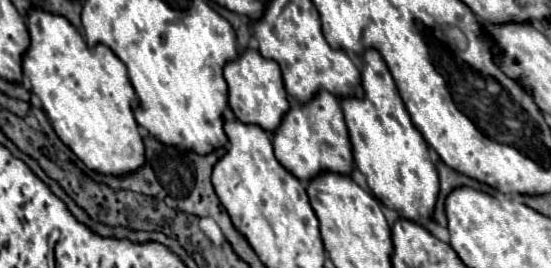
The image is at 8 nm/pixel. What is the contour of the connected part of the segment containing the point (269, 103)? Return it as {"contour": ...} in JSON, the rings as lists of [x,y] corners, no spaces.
{"contour":[[[245,49],[237,59],[225,65],[225,81],[229,85],[229,107],[243,123],[255,123],[265,131],[271,131],[271,127],[279,123],[279,115],[287,111],[289,101],[279,65],[275,61],[263,59],[255,49]]]}

